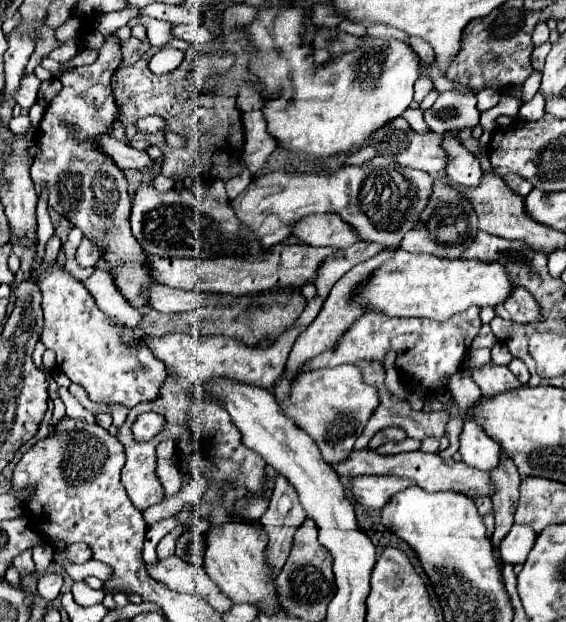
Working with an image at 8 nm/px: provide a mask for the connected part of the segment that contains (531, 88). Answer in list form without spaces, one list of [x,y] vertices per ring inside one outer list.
[[[533,70],[529,78],[523,83],[522,99],[524,100],[524,103],[531,101],[538,92],[541,78],[542,74],[536,70]]]

